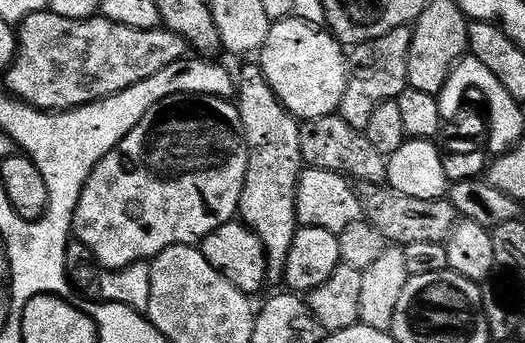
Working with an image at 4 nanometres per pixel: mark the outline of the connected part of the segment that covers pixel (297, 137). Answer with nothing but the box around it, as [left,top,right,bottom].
[238,66,306,282]

